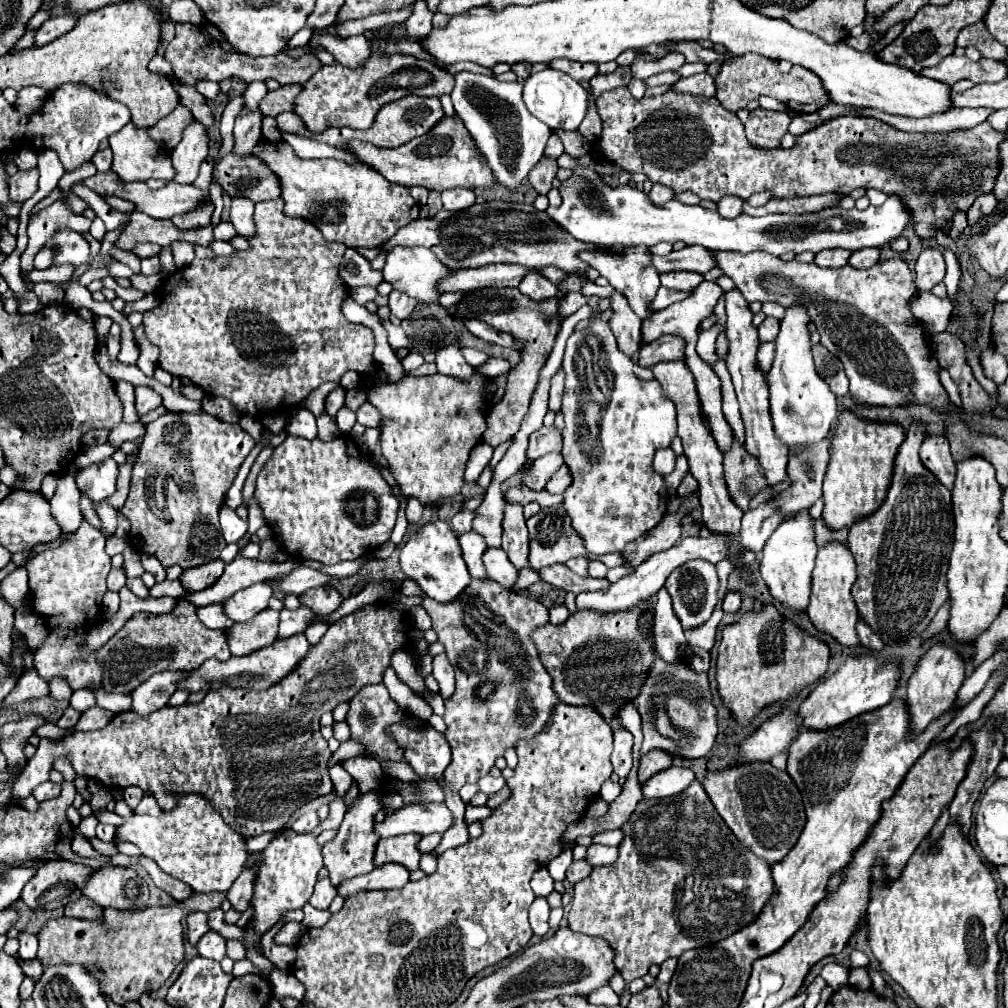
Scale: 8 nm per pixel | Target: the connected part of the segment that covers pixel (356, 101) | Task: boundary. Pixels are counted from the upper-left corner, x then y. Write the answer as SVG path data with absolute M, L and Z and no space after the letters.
M370 47L370 57L364 65L350 69L340 63L334 65L324 65L312 79L306 81L302 87L300 95L296 97L294 113L308 125L306 129L312 133L322 133L328 127L352 127L352 129L368 129L374 123L374 117L378 109L390 101L396 101L404 95L426 95L426 97L440 97L444 93L452 91L452 73L446 73L438 65L416 59L412 55L402 55L402 53L380 53L378 49Z

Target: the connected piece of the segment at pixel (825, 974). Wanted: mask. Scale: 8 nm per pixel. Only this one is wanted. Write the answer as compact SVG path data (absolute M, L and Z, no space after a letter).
M837 963L825 965L820 973L820 976L834 991L836 991L836 989L842 989L842 987L846 987L846 985L850 985L848 979L846 979L848 975L850 975L850 969L846 969L846 967L842 967L842 965Z

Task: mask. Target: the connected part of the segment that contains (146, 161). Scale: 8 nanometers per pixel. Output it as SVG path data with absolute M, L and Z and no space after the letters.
M130 121L124 129L114 133L112 137L108 137L108 143L114 153L112 171L120 177L120 181L130 183L130 181L148 181L148 179L168 179L168 181L174 179L170 153L164 151L160 145L156 145L156 141L148 135L148 129L136 127Z

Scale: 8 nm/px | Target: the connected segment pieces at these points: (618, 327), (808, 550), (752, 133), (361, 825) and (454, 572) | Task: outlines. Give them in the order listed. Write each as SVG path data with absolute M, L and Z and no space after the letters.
M614 291L610 297L610 309L612 309L612 317L610 317L610 327L616 335L616 341L620 345L620 349L628 355L634 357L640 349L640 325L642 319L636 317L636 313L630 309L628 301L622 297L622 293Z
M800 511L794 519L780 523L780 527L770 535L764 545L764 559L760 565L760 575L768 585L770 595L780 601L784 607L792 609L794 613L804 613L810 601L810 587L812 587L812 569L814 559L818 553L812 529L812 517L806 511Z
M754 109L750 111L746 127L746 139L758 149L776 149L780 147L780 139L786 135L790 125L790 115L784 111L768 111Z
M370 791L378 793L364 793L364 795L358 795L352 809L346 811L346 817L338 829L338 835L334 841L328 841L322 849L322 855L324 855L324 867L330 871L330 881L332 885L340 885L342 881L350 879L350 877L356 877L356 875L364 875L364 873L370 873L374 863L374 851L376 851L376 845L380 841L380 835L374 832L374 816L383 808L382 798L380 791Z
M442 519L426 523L418 533L410 537L410 541L404 545L400 553L400 567L408 577L412 577L422 587L424 595L436 599L438 603L456 601L470 585L470 573L462 559L458 537L452 531L452 527Z

